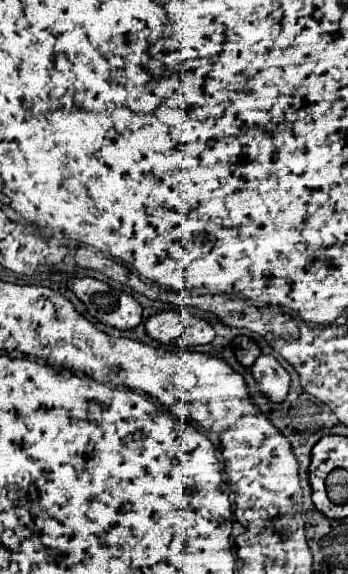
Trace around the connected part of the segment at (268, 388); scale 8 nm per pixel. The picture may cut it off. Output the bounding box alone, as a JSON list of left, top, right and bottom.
[251,355,291,401]

